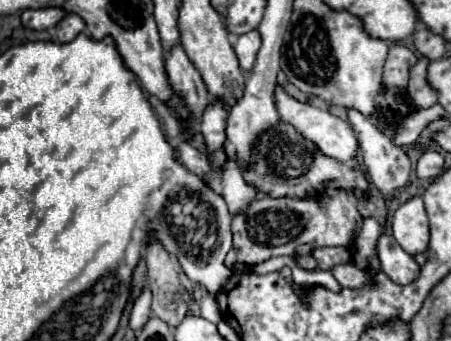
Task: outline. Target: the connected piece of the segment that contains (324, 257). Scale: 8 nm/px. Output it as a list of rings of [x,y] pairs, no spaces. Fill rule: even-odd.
[[[324,246],[312,250],[318,270],[332,270],[332,266],[352,262],[352,248],[350,246]]]

